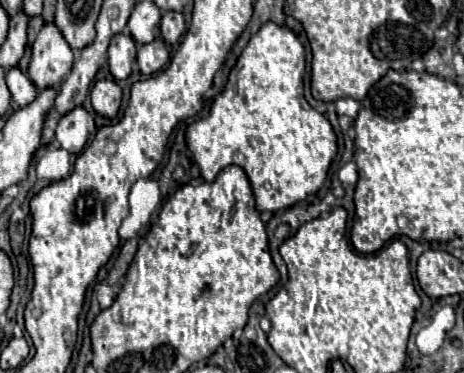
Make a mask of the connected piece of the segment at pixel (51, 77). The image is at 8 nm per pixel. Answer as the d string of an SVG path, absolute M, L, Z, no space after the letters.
M54 21L46 23L32 45L32 61L28 67L28 75L36 89L42 91L50 85L58 87L70 73L72 63L74 55L68 41L62 37L62 31Z

